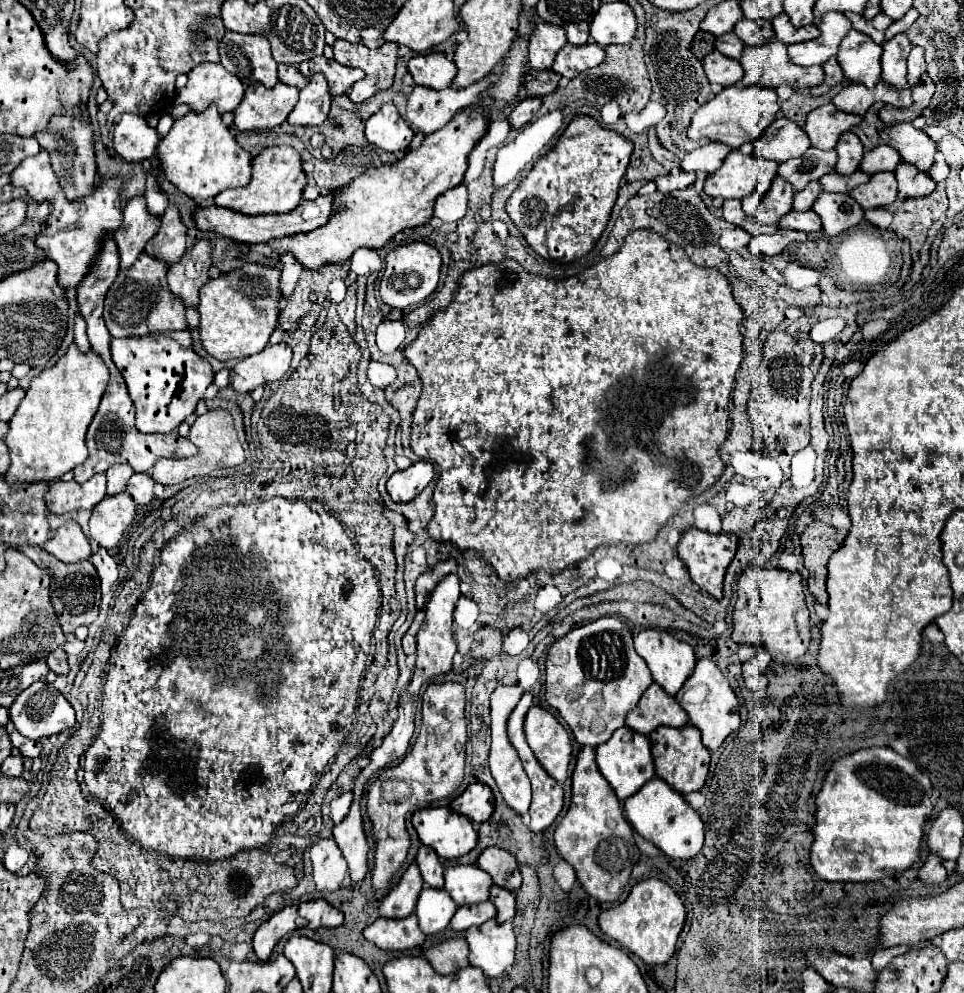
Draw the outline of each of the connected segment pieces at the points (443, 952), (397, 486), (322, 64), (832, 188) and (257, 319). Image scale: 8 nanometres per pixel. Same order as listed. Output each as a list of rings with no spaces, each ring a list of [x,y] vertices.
[[[451,938],[451,940],[439,942],[425,952],[425,958],[439,974],[453,974],[459,968],[469,966],[467,956],[469,956],[469,946],[465,938]]]
[[[417,462],[407,470],[395,472],[387,480],[387,492],[395,502],[411,502],[433,480],[435,470],[429,462]]]
[[[319,56],[319,58],[311,58],[311,60],[305,60],[299,64],[299,70],[301,74],[305,74],[307,78],[311,78],[311,74],[315,72],[323,72],[327,82],[329,82],[329,88],[331,88],[331,96],[337,96],[337,94],[345,94],[347,88],[361,80],[363,78],[363,70],[361,68],[347,68],[347,66],[341,66],[339,62],[335,60],[329,60],[325,56]]]
[[[857,170],[857,172],[849,174],[849,176],[843,176],[843,174],[837,174],[837,172],[825,174],[819,182],[821,182],[825,192],[851,192],[853,188],[857,188],[861,184],[867,184],[869,178],[871,178],[869,174]]]
[[[243,262],[241,268],[211,278],[201,288],[201,342],[217,360],[241,360],[257,354],[269,342],[279,320],[279,276],[281,270],[259,262]]]

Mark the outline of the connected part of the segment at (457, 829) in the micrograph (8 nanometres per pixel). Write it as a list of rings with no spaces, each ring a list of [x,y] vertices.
[[[437,806],[423,808],[411,818],[419,840],[425,846],[431,846],[439,858],[453,860],[469,854],[477,844],[477,832],[469,818]]]

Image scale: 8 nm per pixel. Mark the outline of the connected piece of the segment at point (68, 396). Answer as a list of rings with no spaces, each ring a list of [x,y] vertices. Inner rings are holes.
[[[71,344],[67,354],[57,360],[49,370],[43,370],[31,380],[31,386],[21,400],[17,412],[9,420],[9,432],[5,442],[11,454],[11,466],[7,470],[9,482],[53,482],[65,472],[87,460],[85,432],[99,400],[109,382],[109,368],[93,350],[81,352],[77,344]]]

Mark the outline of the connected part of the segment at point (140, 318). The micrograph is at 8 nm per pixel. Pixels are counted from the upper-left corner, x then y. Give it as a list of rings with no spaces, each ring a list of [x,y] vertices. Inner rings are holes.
[[[141,252],[137,262],[129,270],[121,270],[105,296],[105,324],[113,338],[125,336],[145,336],[149,332],[165,332],[165,330],[187,330],[185,304],[179,296],[175,296],[167,286],[167,270],[165,262],[159,258]]]

